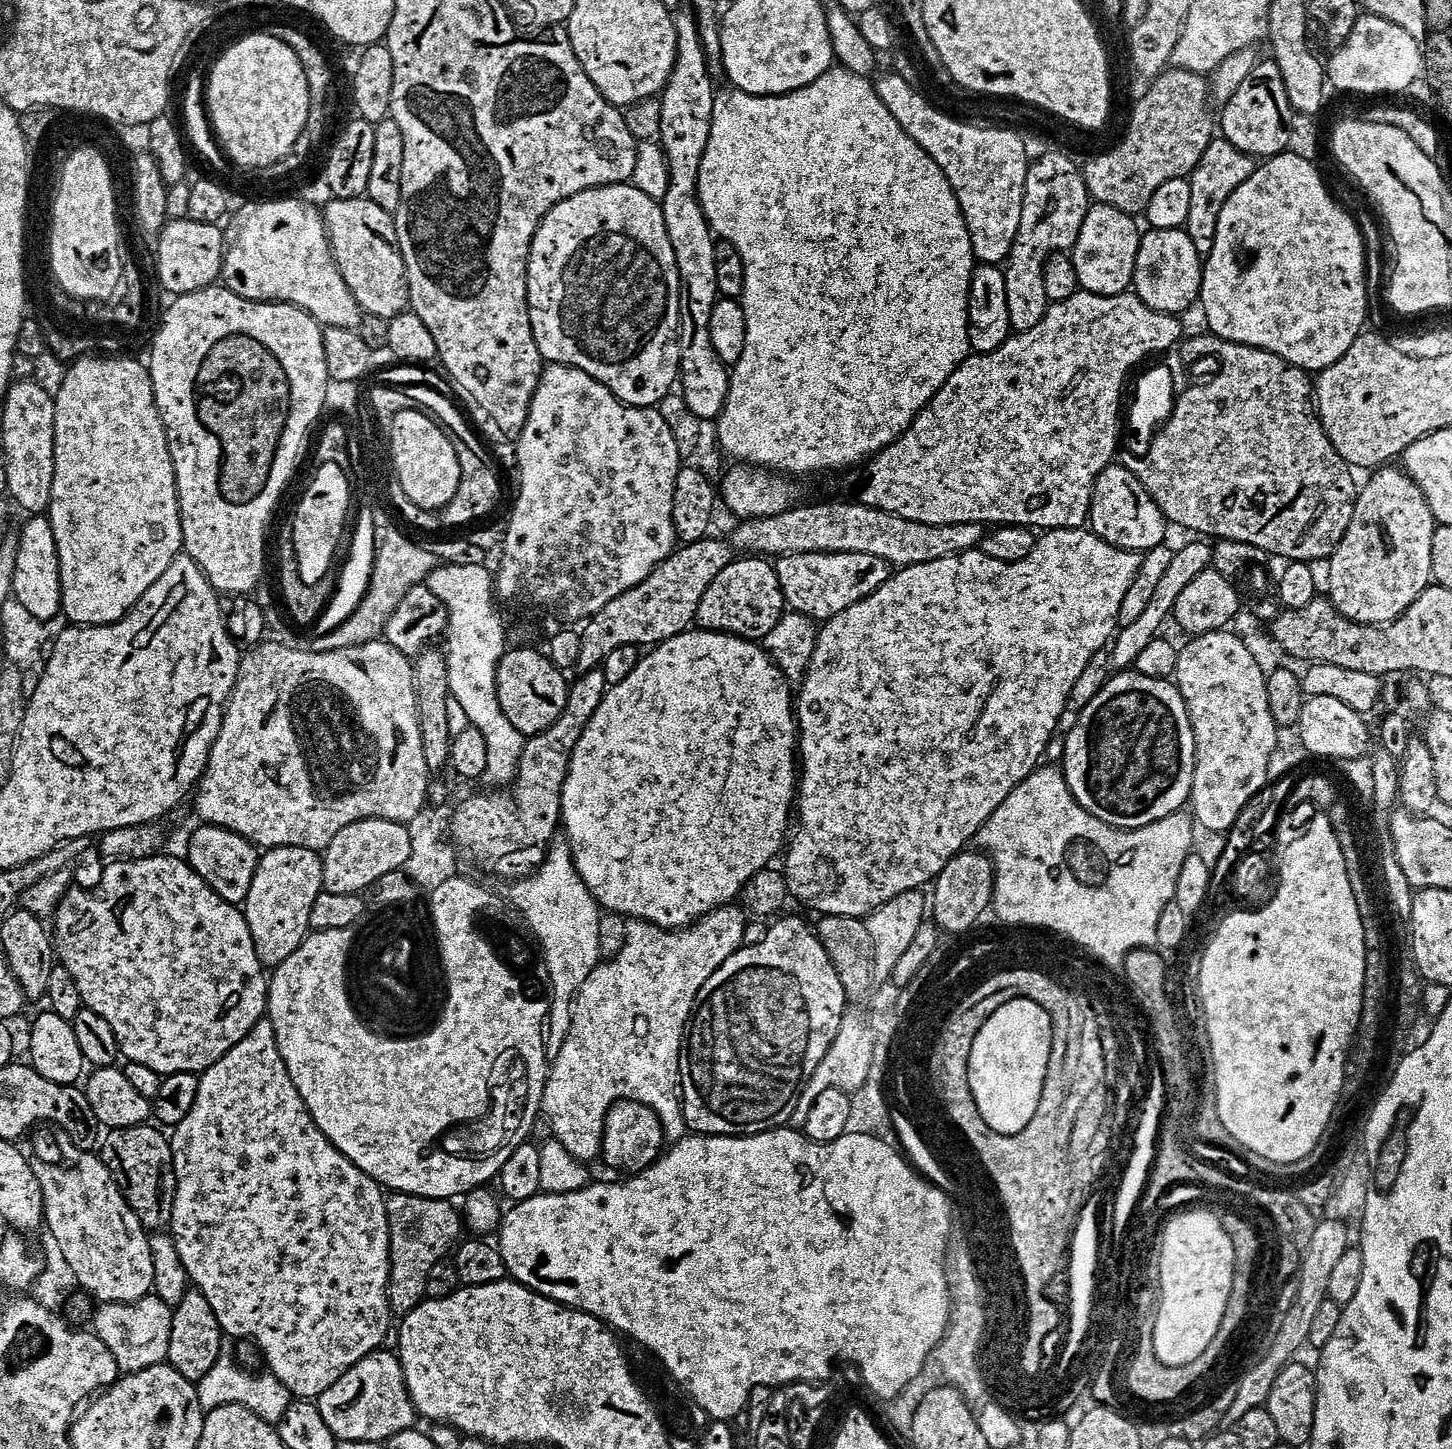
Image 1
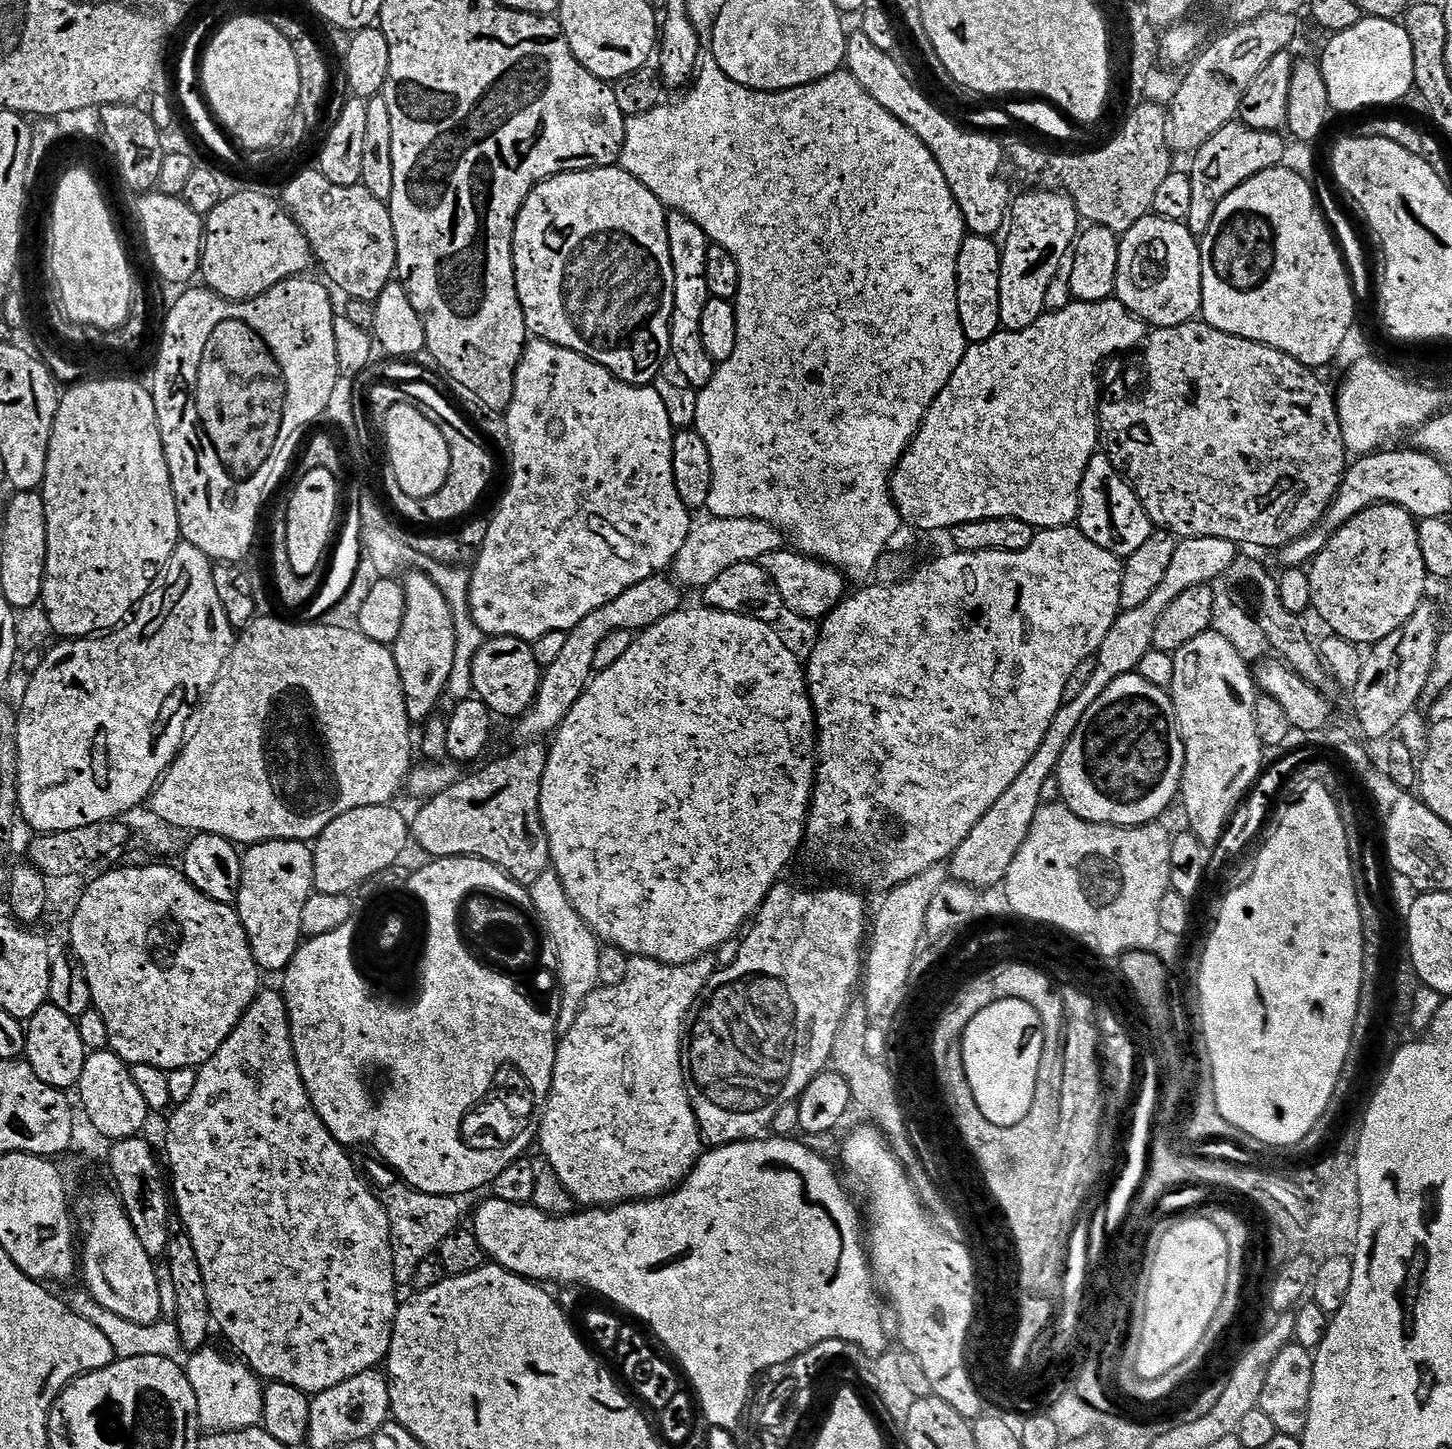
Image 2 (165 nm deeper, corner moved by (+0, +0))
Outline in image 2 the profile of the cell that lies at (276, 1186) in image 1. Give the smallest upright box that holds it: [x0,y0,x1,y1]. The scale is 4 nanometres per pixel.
[168,990,398,1394]

